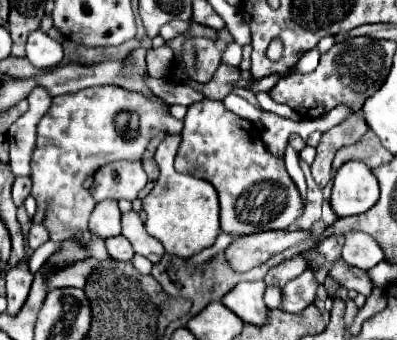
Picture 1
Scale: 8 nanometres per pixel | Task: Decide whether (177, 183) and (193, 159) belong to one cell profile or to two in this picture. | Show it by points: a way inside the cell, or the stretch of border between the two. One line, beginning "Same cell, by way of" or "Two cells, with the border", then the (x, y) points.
Two cells, with the border (181, 133), (182, 142), (180, 143), (180, 150), (174, 163), (177, 172), (196, 176), (210, 182), (215, 187), (220, 202), (220, 218)

